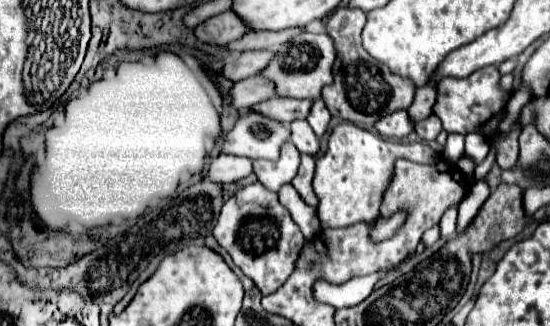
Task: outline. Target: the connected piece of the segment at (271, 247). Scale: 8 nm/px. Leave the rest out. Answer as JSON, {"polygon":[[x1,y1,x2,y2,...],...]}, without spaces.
{"polygon":[[260,182,244,186,222,206,214,238,264,296,276,292,288,280,306,242,290,212,278,202,278,194,260,186]]}

